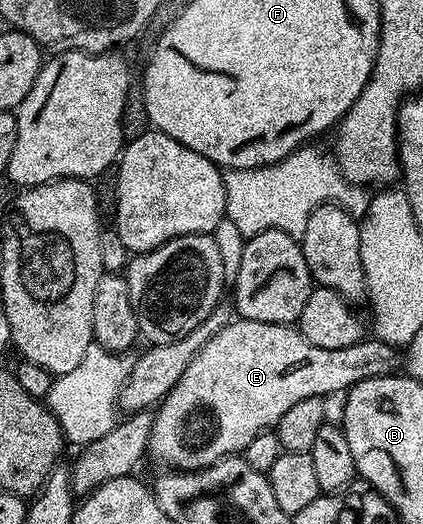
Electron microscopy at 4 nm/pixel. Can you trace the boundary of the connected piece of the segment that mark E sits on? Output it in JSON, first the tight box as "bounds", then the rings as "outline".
{"bounds":[147,318,401,472],"outline":[[[242,318],[232,319],[230,324],[226,324],[221,330],[217,330],[217,334],[213,334],[213,338],[209,338],[209,342],[205,342],[205,346],[201,346],[201,350],[189,362],[189,366],[185,366],[185,372],[181,374],[181,378],[177,378],[177,384],[173,386],[173,390],[158,405],[157,411],[154,413],[155,421],[153,422],[152,433],[149,434],[148,438],[147,452],[150,458],[152,456],[157,463],[163,464],[159,466],[167,470],[197,472],[200,468],[209,468],[219,460],[242,453],[243,449],[249,446],[249,442],[253,442],[253,438],[257,438],[257,434],[272,431],[275,425],[279,423],[281,414],[287,413],[297,402],[314,396],[330,398],[334,392],[340,391],[339,393],[342,393],[362,380],[398,373],[401,368],[401,356],[400,353],[398,356],[395,352],[398,352],[396,345],[386,344],[374,338],[361,339],[353,346],[341,346],[341,350],[325,350],[321,346],[313,346],[313,342],[306,340],[299,332],[298,327],[290,324],[253,322]]]}

